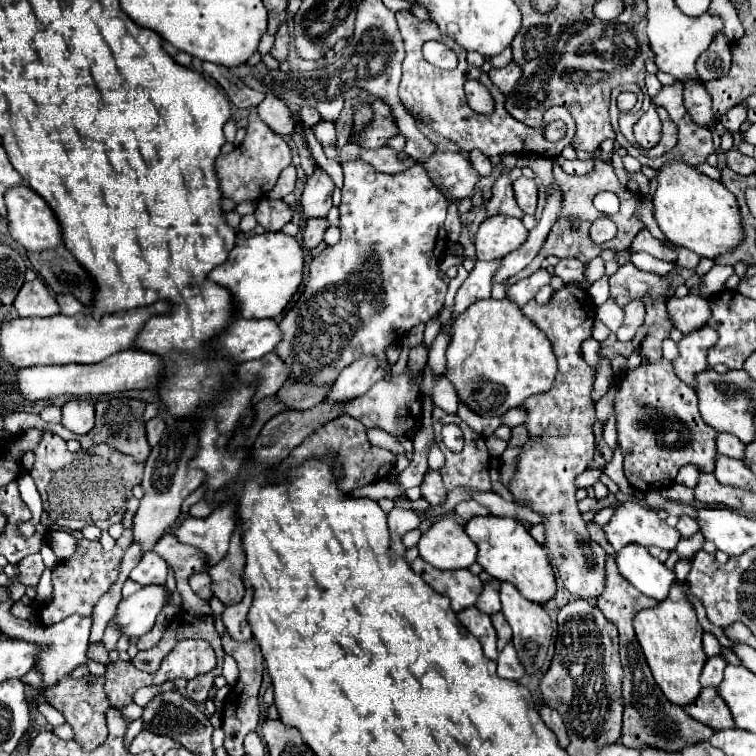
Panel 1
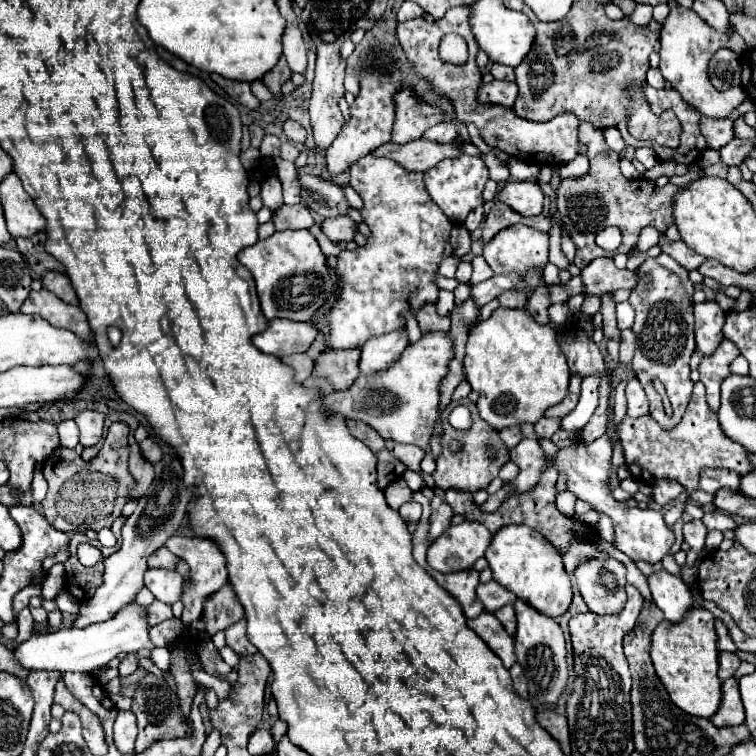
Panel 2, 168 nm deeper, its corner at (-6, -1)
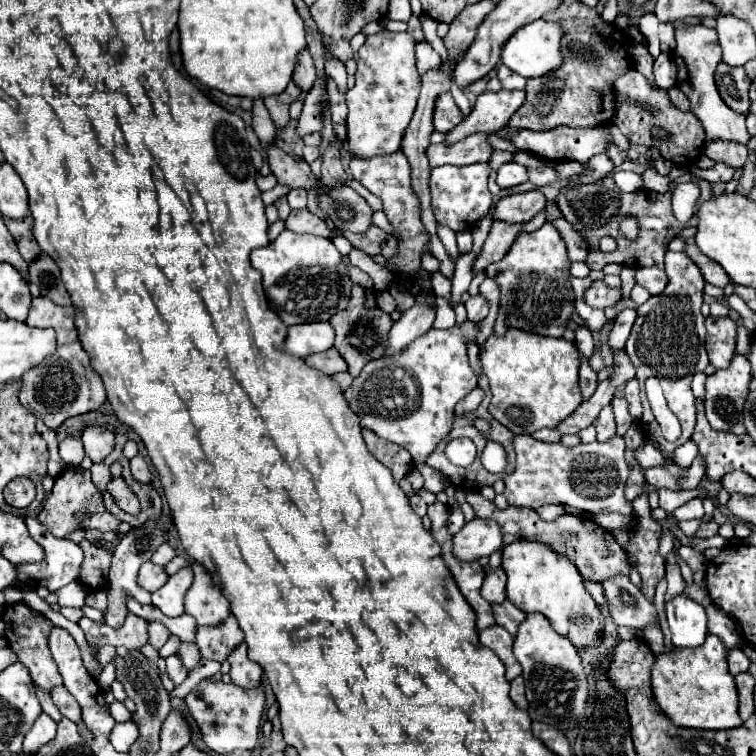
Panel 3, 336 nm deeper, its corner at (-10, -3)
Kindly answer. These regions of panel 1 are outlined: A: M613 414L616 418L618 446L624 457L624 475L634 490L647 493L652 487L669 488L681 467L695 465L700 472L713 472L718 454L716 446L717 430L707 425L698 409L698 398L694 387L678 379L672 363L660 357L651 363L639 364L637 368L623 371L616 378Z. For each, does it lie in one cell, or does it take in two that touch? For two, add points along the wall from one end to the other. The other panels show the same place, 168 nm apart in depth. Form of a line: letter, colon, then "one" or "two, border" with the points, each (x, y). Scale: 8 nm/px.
A: one

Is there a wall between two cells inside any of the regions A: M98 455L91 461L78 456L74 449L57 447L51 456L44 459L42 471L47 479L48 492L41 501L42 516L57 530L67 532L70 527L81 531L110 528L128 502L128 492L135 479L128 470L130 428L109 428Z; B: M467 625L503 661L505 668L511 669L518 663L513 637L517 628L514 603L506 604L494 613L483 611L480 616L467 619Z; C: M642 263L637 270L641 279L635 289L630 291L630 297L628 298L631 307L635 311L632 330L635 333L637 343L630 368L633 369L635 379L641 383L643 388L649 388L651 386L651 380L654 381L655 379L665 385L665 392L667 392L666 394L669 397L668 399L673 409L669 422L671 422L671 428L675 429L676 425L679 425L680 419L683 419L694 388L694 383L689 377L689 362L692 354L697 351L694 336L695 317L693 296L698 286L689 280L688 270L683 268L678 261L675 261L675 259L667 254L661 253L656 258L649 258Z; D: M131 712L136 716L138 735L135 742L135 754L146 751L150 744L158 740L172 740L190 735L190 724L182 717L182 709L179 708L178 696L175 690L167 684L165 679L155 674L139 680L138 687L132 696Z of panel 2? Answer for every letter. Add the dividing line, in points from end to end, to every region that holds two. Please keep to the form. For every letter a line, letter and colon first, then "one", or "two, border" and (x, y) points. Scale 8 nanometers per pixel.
A: one
B: two, border (494, 613), (493, 615), (512, 636)
C: one
D: one

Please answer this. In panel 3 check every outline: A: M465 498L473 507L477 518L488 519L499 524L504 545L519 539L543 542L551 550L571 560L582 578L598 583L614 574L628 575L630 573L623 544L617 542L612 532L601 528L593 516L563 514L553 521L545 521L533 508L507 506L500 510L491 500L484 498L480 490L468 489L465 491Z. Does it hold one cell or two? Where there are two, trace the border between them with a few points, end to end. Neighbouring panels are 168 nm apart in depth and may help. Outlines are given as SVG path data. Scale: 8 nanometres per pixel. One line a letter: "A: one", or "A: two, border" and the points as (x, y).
A: one

